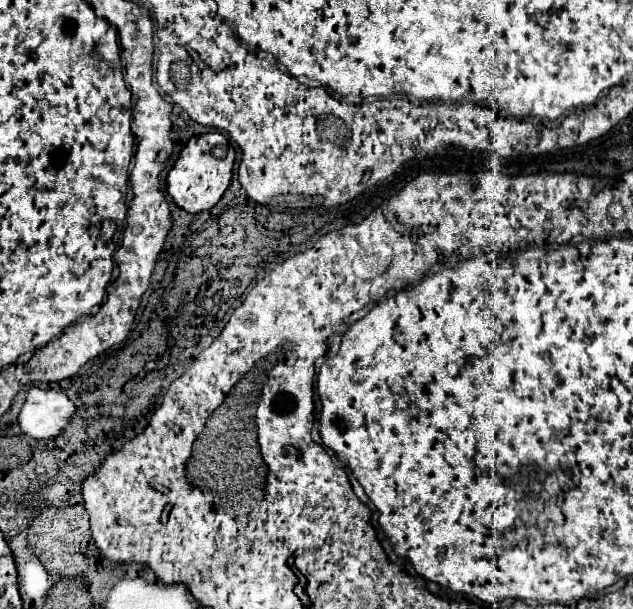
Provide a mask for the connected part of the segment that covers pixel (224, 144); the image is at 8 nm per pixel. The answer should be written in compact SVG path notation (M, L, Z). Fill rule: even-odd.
M210 132L202 136L192 136L168 174L168 194L186 212L196 214L210 210L212 206L218 204L218 200L232 182L234 160L236 160L236 150L232 148L232 144L224 134Z

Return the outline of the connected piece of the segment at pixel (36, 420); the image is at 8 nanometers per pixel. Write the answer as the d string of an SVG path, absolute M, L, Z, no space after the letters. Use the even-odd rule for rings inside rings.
M34 386L28 390L28 398L18 416L18 424L22 432L32 438L54 438L66 430L74 414L76 404L64 392L42 390Z

